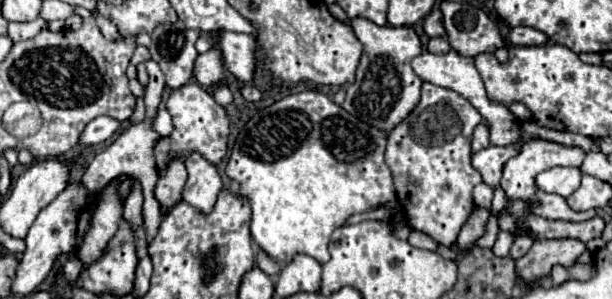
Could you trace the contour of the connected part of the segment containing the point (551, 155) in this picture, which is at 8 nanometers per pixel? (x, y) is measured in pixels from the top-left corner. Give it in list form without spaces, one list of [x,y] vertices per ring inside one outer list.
[[[531,140],[531,142],[527,142],[521,148],[521,152],[515,158],[511,158],[503,168],[501,188],[505,190],[505,194],[509,198],[511,214],[501,216],[499,226],[515,236],[517,234],[517,220],[529,214],[527,212],[527,202],[531,202],[535,198],[535,192],[537,192],[535,176],[539,172],[543,172],[543,170],[553,168],[553,166],[581,166],[583,158],[585,158],[585,152],[581,148],[575,148],[575,146],[561,146],[561,144],[555,144],[555,142],[547,142],[547,140]]]

